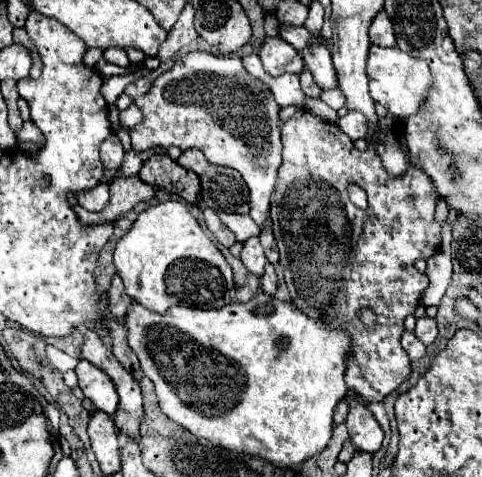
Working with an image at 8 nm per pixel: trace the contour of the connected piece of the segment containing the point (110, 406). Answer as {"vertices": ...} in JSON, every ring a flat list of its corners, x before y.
{"vertices":[[85,359,79,361,79,365,75,367,75,373,79,377,79,387,83,389,85,397,91,399,97,409,107,411,109,415,115,415,119,395,111,379,103,371,99,371,99,367,95,367,93,363,87,363]]}

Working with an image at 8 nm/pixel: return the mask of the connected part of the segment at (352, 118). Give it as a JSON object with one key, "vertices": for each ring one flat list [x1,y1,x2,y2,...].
{"vertices":[[349,111,345,117,341,117,337,121,337,125,353,141,367,137,367,123,365,123,365,117,359,111]]}

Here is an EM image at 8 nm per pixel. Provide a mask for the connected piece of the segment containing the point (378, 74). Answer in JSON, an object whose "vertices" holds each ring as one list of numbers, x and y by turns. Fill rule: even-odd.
{"vertices":[[371,45,369,47,369,59,367,59,367,77,369,77,369,93,375,103,383,105,393,117,409,117,413,115,431,85,431,73,425,61,419,61,399,47,379,47]]}

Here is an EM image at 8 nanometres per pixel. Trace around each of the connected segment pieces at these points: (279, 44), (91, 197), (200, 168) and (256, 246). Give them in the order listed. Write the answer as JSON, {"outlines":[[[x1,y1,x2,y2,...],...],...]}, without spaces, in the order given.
{"outlines":[[[267,37,259,57,269,75,277,77,283,73,301,73,305,69,305,61,297,49,293,49,281,37]],[[105,183,95,185,93,191,79,191,75,197,77,197,79,205,87,211,101,211,109,203,109,191,107,191]],[[199,149,183,151,177,159,181,167,195,171,201,179,201,201,217,213,249,213,249,189,243,177,229,167,213,165]],[[257,237,245,241,243,251,241,251,241,261,245,263,245,267,247,267,249,273,253,273,253,275,257,275,257,277,263,275,263,267,265,267,265,263,267,263,267,259,265,259,263,247,261,247,261,243,259,243]]]}

